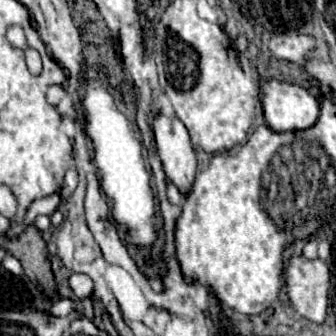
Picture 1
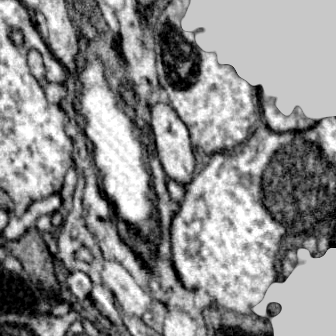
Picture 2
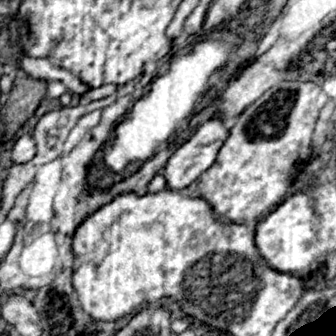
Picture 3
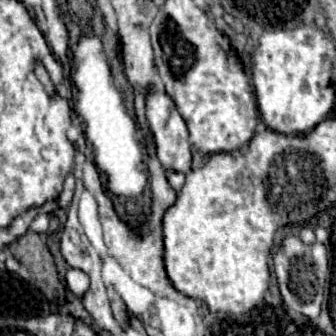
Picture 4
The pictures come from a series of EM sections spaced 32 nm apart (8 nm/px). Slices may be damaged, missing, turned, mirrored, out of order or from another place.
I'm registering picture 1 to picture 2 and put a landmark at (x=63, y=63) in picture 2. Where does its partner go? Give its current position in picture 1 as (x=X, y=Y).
(x=63, y=63)

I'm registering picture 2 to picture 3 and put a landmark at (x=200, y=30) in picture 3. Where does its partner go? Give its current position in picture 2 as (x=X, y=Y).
(x=66, y=69)

